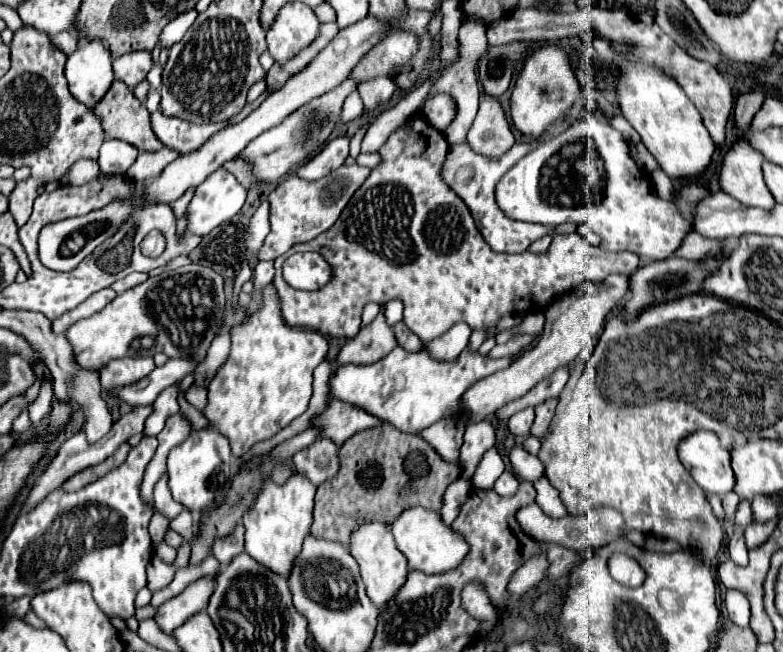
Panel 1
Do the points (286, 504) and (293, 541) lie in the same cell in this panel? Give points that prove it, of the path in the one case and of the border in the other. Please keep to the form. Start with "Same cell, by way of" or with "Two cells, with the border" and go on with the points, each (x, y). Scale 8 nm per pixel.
Same cell, by way of (293, 523)

